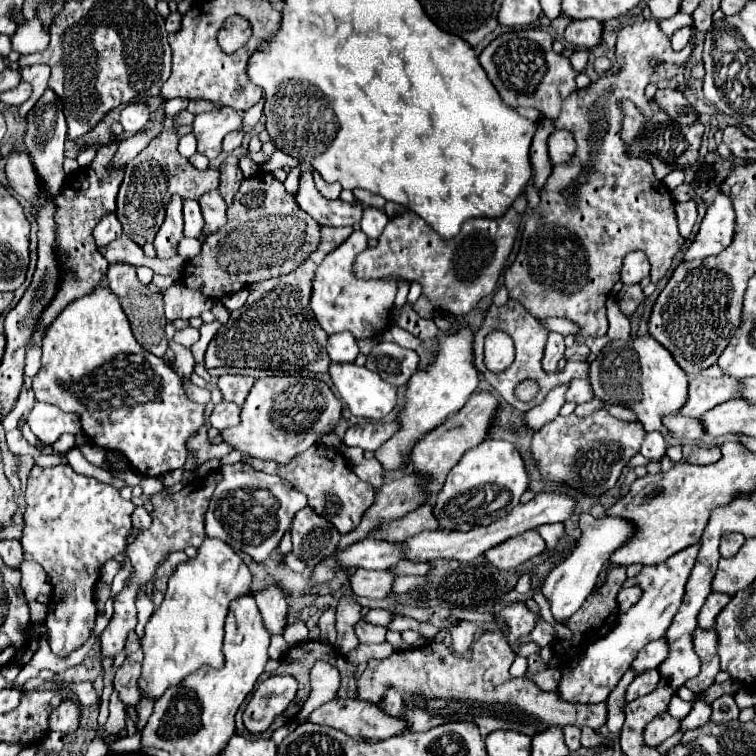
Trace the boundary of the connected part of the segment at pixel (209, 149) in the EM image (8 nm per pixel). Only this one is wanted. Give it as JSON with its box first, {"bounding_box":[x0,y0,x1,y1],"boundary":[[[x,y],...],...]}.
{"bounding_box":[194,106,242,158],"boundary":[[[228,106],[198,114],[194,120],[194,136],[198,138],[198,152],[206,158],[216,158],[222,152],[222,138],[241,128],[242,114],[236,110],[230,110]]]}

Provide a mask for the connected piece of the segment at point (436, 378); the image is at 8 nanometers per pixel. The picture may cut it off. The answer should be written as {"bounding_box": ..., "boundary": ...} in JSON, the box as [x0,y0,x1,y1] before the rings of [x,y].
{"bounding_box":[376,328,478,470],"boundary":[[[462,328],[456,334],[446,334],[440,338],[440,348],[434,354],[434,360],[428,364],[426,370],[418,370],[414,378],[408,382],[408,404],[406,410],[400,414],[402,430],[386,442],[386,446],[380,446],[376,450],[376,460],[382,462],[386,470],[396,470],[406,458],[406,448],[418,440],[424,432],[434,430],[442,420],[456,414],[470,398],[470,394],[478,386],[478,372],[472,364],[472,332],[468,328]]]}

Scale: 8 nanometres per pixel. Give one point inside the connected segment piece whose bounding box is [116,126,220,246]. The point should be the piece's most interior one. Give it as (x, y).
(159, 171)

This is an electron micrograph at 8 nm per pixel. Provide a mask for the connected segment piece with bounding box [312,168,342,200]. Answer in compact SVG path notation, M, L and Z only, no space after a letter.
M312 168L312 174L314 174L314 182L316 182L316 186L318 186L318 190L326 196L326 198L338 198L338 194L340 194L340 190L342 190L342 186L336 182L336 184L328 184L324 178L320 178L320 174Z

